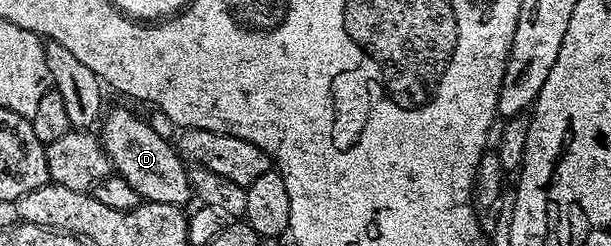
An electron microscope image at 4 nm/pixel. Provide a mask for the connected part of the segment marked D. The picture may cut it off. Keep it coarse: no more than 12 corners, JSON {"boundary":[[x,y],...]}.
{"boundary":[[130,109],[100,121],[117,176],[142,201],[192,201],[187,162]]}

